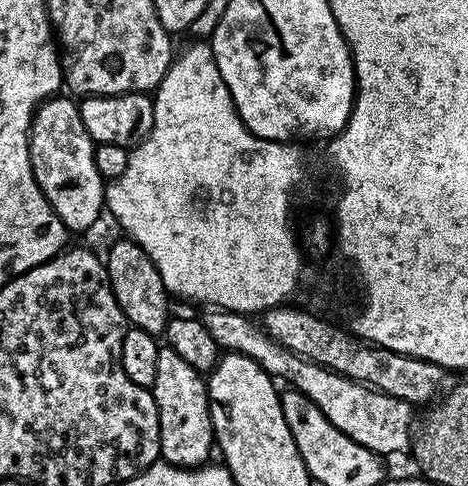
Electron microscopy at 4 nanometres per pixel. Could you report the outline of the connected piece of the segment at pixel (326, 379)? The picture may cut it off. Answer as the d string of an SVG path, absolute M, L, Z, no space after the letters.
M214 307L208 308L206 312L207 314L202 314L201 320L205 327L209 327L209 335L213 335L220 350L245 355L256 361L272 379L288 381L291 384L288 386L294 392L307 396L322 411L325 419L329 419L329 423L337 427L337 431L349 435L349 439L361 443L361 447L369 447L369 451L380 455L403 453L406 449L408 452L412 448L416 410L408 401L393 399L379 389L372 389L370 385L362 385L332 369L321 367L312 361L304 361L293 351L274 341L264 331L262 324L255 322L254 325L250 316Z

